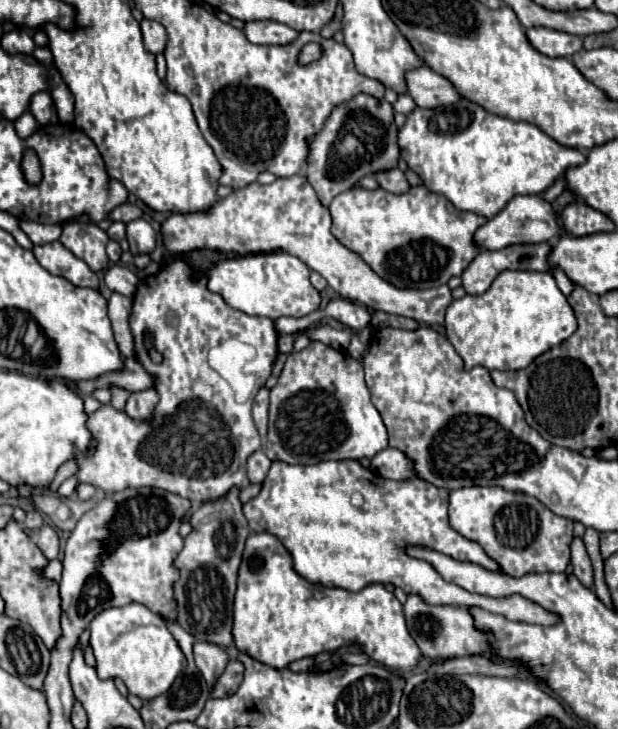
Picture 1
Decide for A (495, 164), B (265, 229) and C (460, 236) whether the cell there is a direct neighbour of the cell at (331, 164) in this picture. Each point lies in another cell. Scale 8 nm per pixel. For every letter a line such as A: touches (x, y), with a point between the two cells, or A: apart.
A: touches (397, 143)
B: touches (313, 191)
C: touches (342, 192)

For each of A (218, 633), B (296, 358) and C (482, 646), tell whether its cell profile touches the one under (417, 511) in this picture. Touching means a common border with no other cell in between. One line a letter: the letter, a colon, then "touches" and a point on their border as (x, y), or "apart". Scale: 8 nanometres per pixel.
A: touches (246, 518)
B: touches (316, 462)
C: touches (439, 604)

